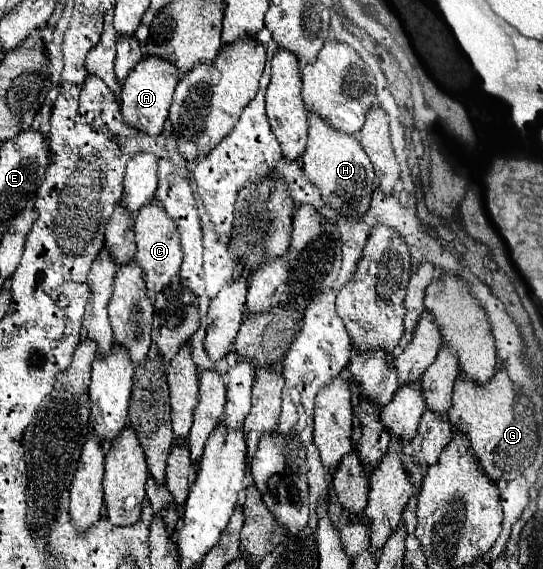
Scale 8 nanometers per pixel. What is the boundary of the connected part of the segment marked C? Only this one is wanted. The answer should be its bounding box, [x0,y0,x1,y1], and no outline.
[134,196,182,294]

